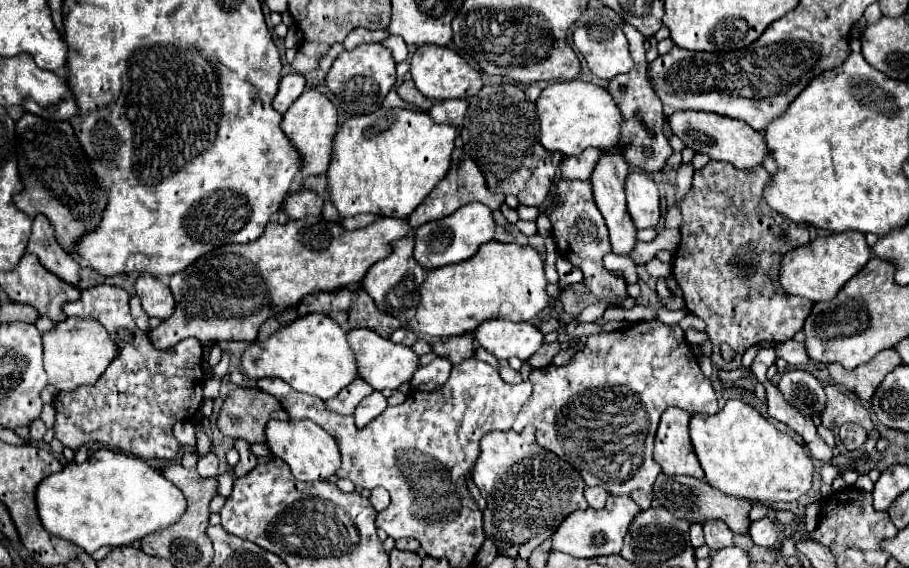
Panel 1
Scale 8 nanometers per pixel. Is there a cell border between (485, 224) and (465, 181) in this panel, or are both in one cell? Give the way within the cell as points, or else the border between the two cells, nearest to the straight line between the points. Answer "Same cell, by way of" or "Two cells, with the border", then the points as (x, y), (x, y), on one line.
Two cells, with the border (441, 218), (452, 215), (455, 211), (459, 210), (459, 207), (474, 202), (483, 203), (483, 205), (493, 210)

